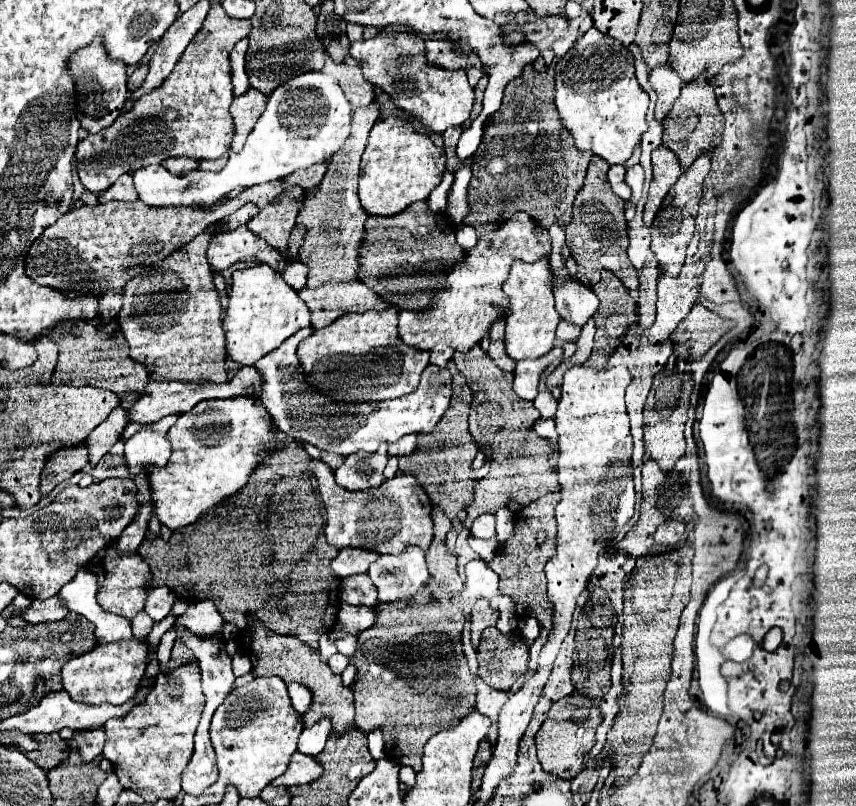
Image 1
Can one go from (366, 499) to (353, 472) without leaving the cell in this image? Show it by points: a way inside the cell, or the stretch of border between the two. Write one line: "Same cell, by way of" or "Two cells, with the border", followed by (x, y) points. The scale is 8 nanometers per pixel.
Two cells, with the border (334, 471), (336, 483), (339, 484), (341, 488), (345, 488), (345, 490), (350, 490), (353, 492), (368, 490), (369, 488), (378, 488), (386, 480)

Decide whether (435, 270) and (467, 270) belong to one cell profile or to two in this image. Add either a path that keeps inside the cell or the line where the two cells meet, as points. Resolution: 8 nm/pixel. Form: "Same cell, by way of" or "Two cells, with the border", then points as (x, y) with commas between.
Two cells, with the border (400, 311), (419, 311), (427, 308), (434, 295), (444, 287), (447, 270), (454, 263), (463, 262), (465, 257), (464, 251)

